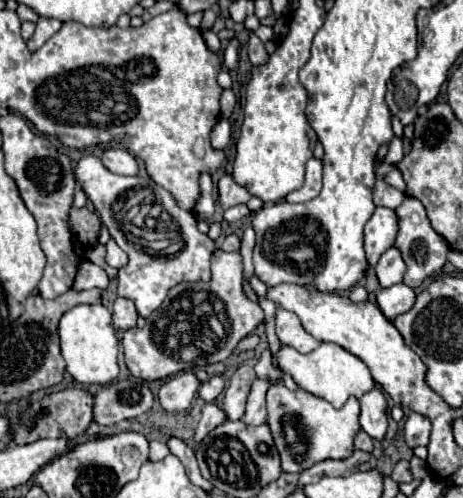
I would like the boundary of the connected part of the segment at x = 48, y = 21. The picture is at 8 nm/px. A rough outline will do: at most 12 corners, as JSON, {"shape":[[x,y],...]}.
{"shape":[[39,18],[31,52],[39,50],[59,28],[55,18]]}

